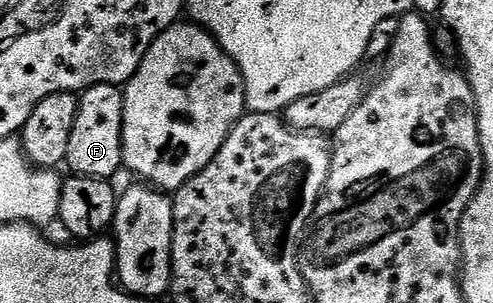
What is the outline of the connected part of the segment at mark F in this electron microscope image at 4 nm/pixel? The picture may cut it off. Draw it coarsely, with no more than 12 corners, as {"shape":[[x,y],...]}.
{"shape":[[123,89],[81,93],[65,167],[110,180],[123,171]]}

